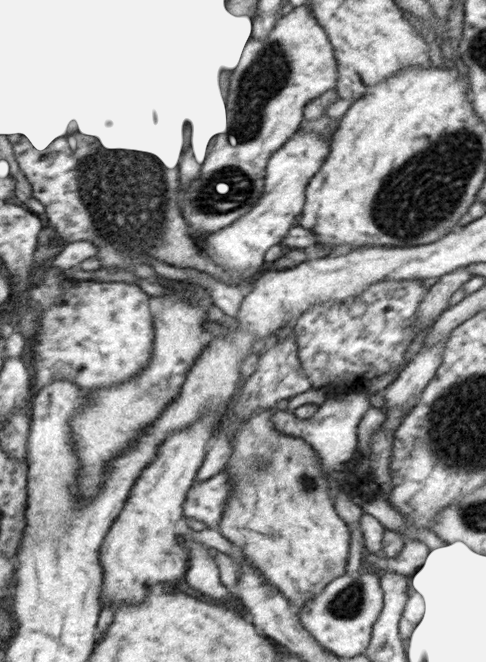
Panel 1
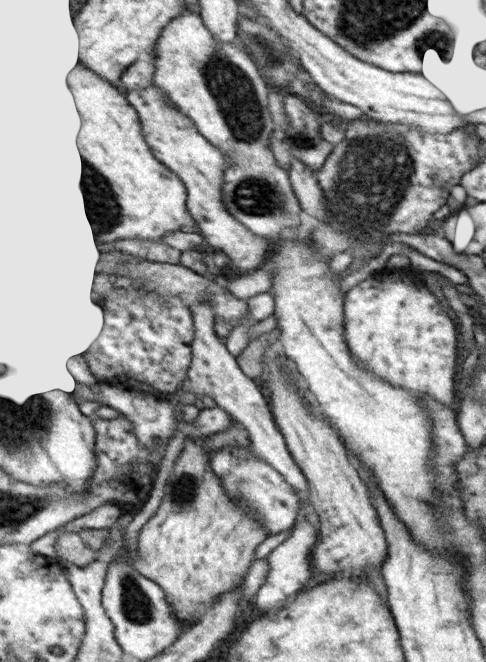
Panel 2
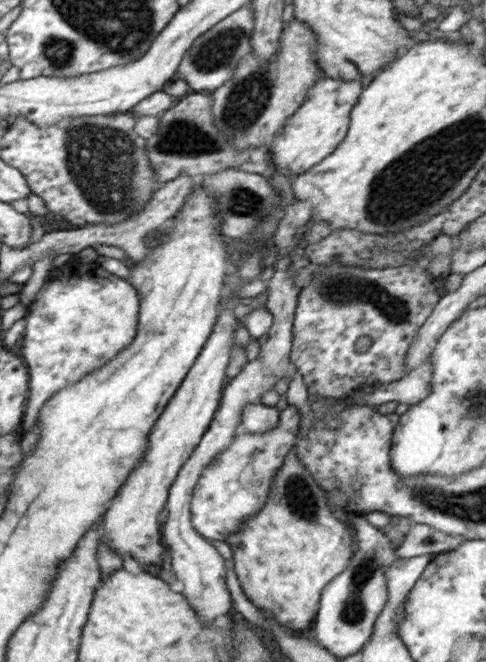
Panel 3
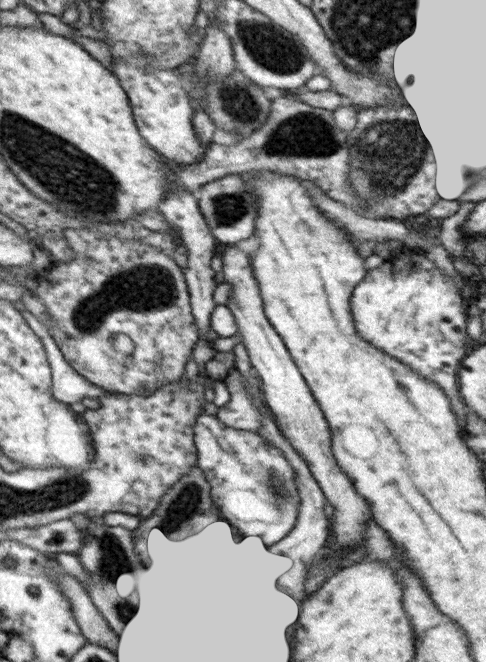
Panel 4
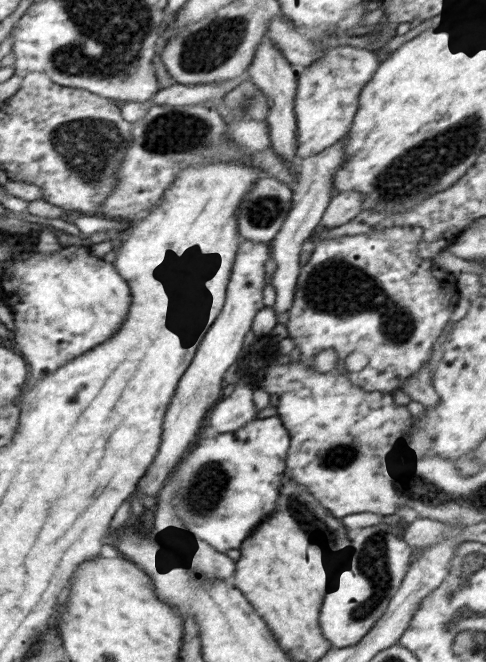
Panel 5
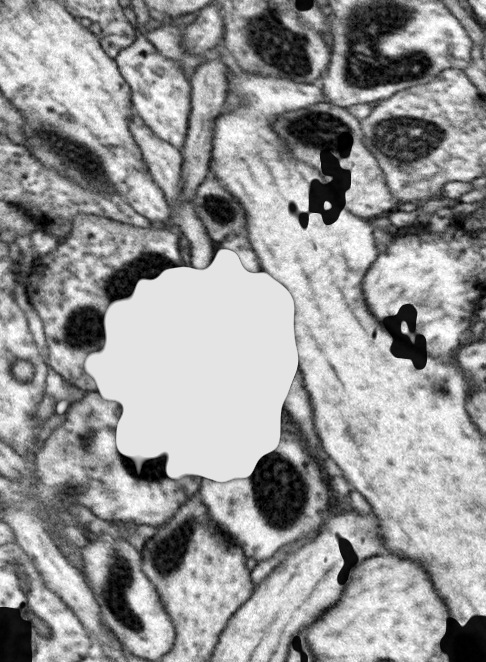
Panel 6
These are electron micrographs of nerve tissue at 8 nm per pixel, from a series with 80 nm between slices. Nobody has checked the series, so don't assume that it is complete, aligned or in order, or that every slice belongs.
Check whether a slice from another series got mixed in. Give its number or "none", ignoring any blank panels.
none

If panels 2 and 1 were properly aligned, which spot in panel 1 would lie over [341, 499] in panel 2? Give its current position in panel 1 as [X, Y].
[151, 500]

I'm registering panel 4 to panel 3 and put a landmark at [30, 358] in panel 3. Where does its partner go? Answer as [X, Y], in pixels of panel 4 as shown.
[455, 358]

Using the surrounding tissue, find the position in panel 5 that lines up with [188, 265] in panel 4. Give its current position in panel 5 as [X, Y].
[297, 265]

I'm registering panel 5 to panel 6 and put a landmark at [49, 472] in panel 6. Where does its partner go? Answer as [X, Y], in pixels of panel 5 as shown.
[434, 468]

